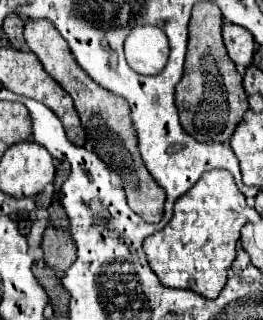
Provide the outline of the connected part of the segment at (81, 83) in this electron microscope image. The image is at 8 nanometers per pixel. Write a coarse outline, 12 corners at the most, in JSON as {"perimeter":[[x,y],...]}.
{"perimeter":[[28,19],[32,53],[74,99],[86,149],[120,177],[148,223],[164,191],[144,167],[126,99],[96,85],[46,19]]}

